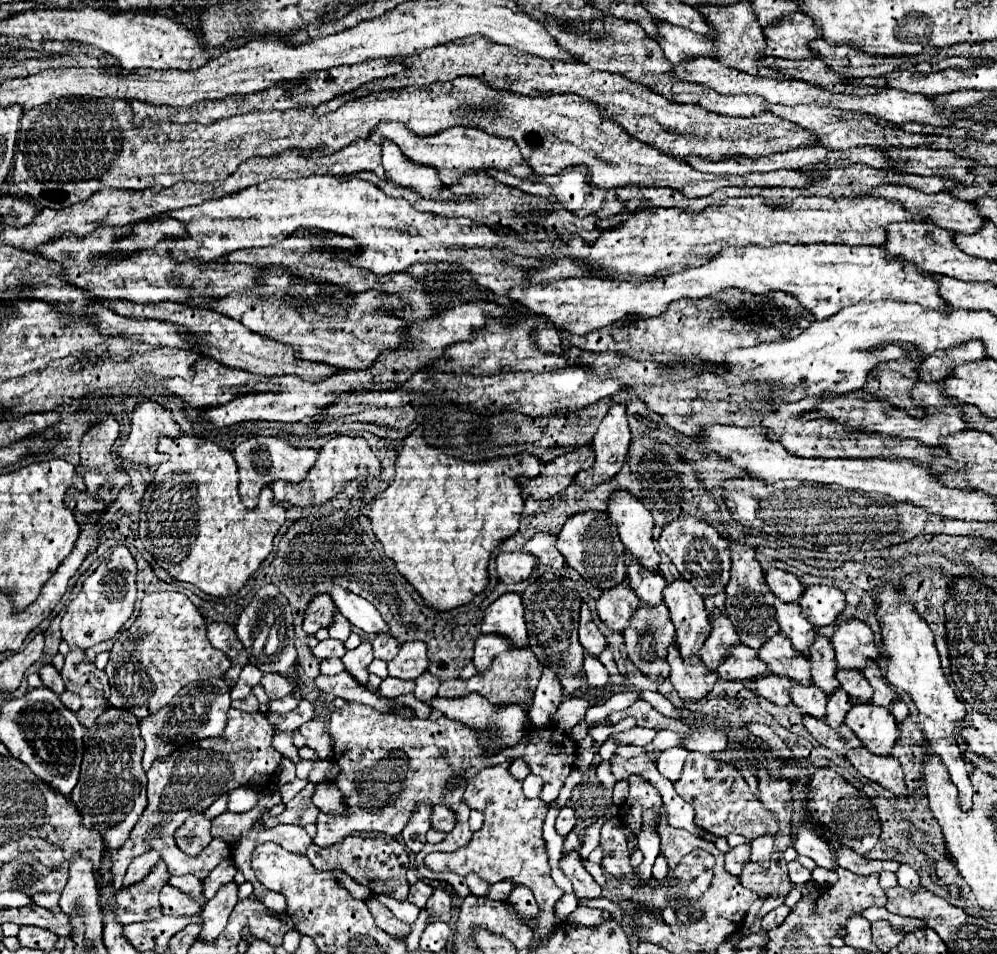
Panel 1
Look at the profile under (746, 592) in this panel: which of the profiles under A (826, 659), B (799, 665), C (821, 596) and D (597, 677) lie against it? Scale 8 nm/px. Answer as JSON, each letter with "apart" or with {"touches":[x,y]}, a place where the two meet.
{"A":"apart","B":{"touches":[767,639]},"C":"apart","D":"apart"}

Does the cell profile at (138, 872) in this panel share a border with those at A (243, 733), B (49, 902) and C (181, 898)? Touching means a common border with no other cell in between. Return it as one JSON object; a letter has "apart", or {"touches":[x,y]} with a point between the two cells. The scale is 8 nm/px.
{"A":{"touches":[128,866]},"B":"apart","C":"apart"}

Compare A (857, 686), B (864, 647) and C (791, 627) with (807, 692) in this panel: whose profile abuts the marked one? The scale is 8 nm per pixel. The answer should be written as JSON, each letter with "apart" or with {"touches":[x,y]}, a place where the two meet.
{"A":"apart","B":"apart","C":"apart"}

